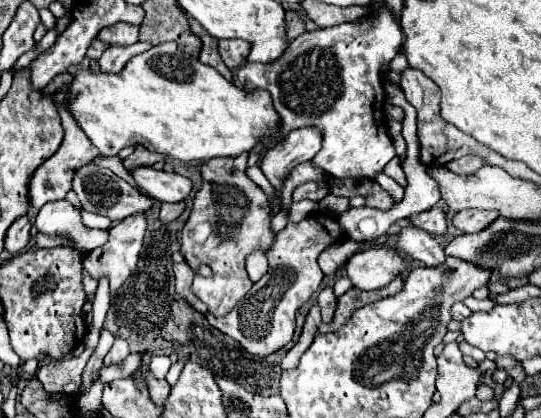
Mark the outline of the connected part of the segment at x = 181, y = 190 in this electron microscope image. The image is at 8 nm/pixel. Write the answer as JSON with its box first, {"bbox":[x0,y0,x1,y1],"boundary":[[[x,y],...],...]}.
{"bbox":[131,166,191,204],"boundary":[[[151,166],[145,168],[135,168],[131,172],[135,182],[155,200],[177,204],[183,202],[189,192],[191,192],[191,180],[187,176],[175,174],[175,172],[163,172],[163,170],[153,170]]]}

